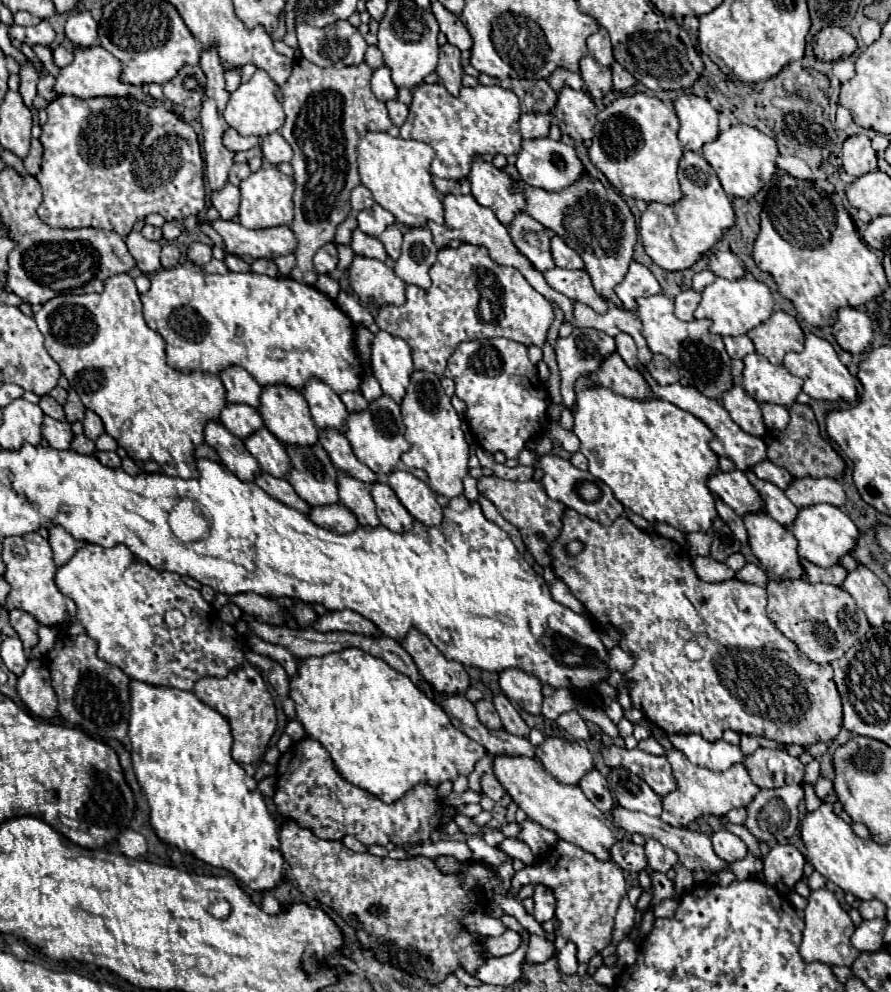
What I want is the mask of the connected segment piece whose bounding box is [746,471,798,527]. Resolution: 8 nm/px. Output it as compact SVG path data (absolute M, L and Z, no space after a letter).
M746 471L746 475L748 475L748 479L752 481L752 485L760 491L760 495L762 495L762 499L764 499L764 505L766 505L766 507L764 507L766 513L768 513L774 521L778 521L780 525L792 527L794 521L796 521L796 517L798 517L798 509L796 509L794 503L784 495L784 491L778 489L776 485L772 485L772 483L764 483L762 479L756 479L756 475L752 475L752 471Z

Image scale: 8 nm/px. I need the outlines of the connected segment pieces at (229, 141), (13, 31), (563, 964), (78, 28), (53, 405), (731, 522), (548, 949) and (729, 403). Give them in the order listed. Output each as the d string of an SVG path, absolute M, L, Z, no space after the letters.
M228 129L222 135L222 143L224 143L226 149L230 149L230 151L236 153L236 151L248 151L248 149L256 147L260 143L260 139L258 137L240 137L240 135L236 135L236 131Z
M40 21L34 27L18 27L12 25L10 27L10 37L18 39L20 43L28 43L28 45L52 45L56 39L56 31L48 21Z
M566 943L560 951L558 951L558 967L562 973L566 975L574 975L576 967L578 967L578 959L576 959L576 945L574 943Z
M72 11L66 21L66 37L74 47L90 47L98 37L96 29L98 23L92 19L88 11Z
M48 395L42 397L38 405L40 405L40 409L42 409L46 415L50 415L52 419L56 419L56 421L66 421L64 409L62 409L62 407L52 399L52 397L48 397Z
M716 499L716 509L718 509L718 515L726 521L726 525L732 529L732 533L740 539L740 543L742 545L748 545L748 531L746 531L746 527L744 527L744 521L742 521L742 517L738 517L724 501L720 501L720 499Z
M530 935L530 947L528 947L528 955L526 955L526 961L528 961L528 963L544 963L544 961L548 961L554 953L556 953L554 943L550 943L550 941L544 939L544 937Z
M732 387L732 391L724 395L722 405L732 415L732 419L736 419L736 423L740 423L740 427L744 427L744 431L750 435L764 437L768 433L758 401L754 401L742 387Z

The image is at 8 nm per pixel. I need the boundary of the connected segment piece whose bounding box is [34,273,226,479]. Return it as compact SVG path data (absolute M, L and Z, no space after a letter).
M120 273L120 275L110 277L110 279L106 281L106 289L104 289L100 295L96 295L96 293L94 293L94 295L58 295L58 297L50 299L48 303L44 303L42 309L34 315L34 319L36 319L36 323L38 323L40 333L46 337L46 349L48 349L50 357L60 365L60 371L62 371L62 375L68 379L70 387L78 393L80 401L82 401L88 409L92 409L94 413L100 415L100 419L104 421L106 433L108 433L110 437L114 437L116 443L118 443L120 447L124 447L132 459L138 457L138 459L142 459L142 461L156 461L156 463L164 469L164 473L170 475L170 477L188 477L188 479L190 479L190 477L198 477L196 459L194 459L194 449L204 443L204 427L206 427L206 423L208 423L208 421L218 421L220 411L222 411L224 405L226 405L226 391L224 391L224 385L222 385L222 381L218 379L218 375L210 375L210 373L202 373L202 371L180 373L180 371L168 367L168 363L166 363L166 351L164 351L164 349L166 349L166 343L164 343L164 339L162 339L156 331L152 331L152 329L146 325L146 321L144 321L144 317L142 317L140 295L138 295L138 291L136 291L136 285L134 285L134 279L132 279L132 277L128 277L126 273Z

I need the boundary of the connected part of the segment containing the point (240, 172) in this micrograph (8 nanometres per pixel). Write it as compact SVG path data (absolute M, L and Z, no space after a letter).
M240 163L240 167L232 167L232 169L230 169L230 183L238 187L240 181L246 179L248 175L250 175L250 167L248 167L248 163Z

